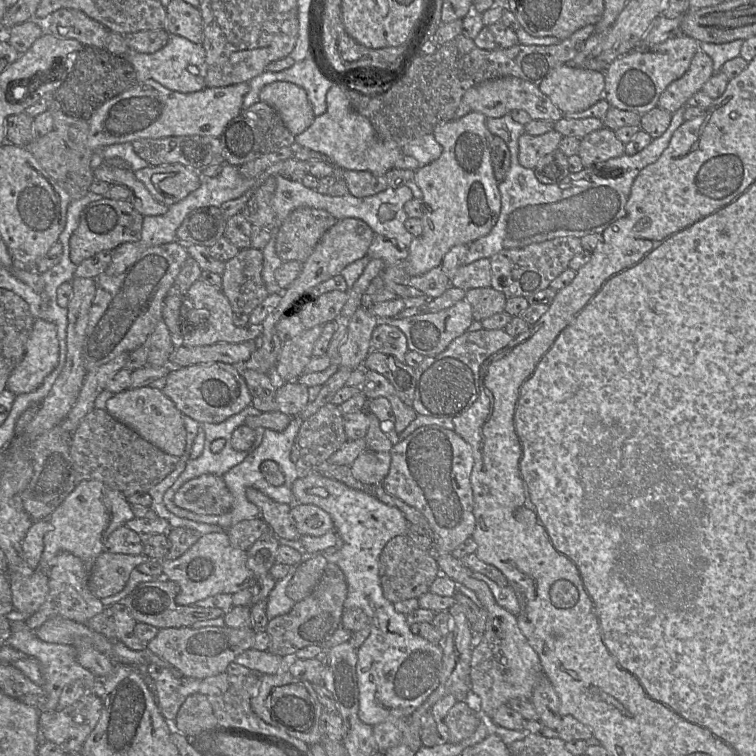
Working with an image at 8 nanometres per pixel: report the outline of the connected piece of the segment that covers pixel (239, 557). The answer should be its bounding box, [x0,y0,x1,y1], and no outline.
[157,531,253,605]

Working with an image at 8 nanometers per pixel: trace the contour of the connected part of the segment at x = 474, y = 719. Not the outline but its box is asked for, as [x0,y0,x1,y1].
[444,701,482,744]

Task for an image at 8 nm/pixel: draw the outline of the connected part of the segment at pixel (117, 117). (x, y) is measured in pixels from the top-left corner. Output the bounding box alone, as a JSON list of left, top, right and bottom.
[88,80,249,152]

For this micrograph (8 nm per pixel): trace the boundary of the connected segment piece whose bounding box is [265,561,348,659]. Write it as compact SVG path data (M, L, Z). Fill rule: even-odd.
M328 561L314 591L308 597L296 602L289 613L269 620L265 630L270 636L268 651L285 659L293 659L294 654L302 648L324 647L334 632L342 626L347 590L344 573L335 563Z

